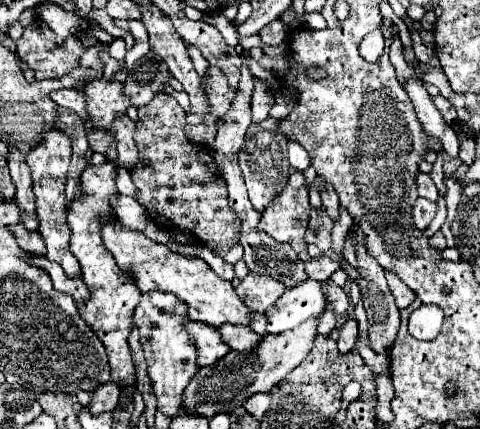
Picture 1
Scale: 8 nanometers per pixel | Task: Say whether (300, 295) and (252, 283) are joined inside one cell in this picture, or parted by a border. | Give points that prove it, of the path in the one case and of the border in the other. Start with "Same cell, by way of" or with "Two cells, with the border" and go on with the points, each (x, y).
Two cells, with the border (264, 313), (279, 301), (279, 298), (281, 298), (281, 296), (285, 293), (286, 289)

